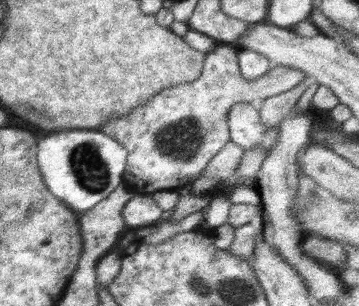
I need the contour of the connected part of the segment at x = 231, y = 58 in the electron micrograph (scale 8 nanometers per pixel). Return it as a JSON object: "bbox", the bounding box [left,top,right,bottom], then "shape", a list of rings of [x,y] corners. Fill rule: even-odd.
{"bbox":[99,41,308,194],"shape":[[[220,41],[216,49],[204,54],[204,65],[198,79],[192,83],[179,84],[165,89],[151,97],[151,101],[135,106],[125,116],[109,118],[99,127],[99,131],[107,131],[112,139],[121,143],[127,149],[125,173],[122,183],[127,185],[135,194],[153,194],[161,190],[180,189],[190,186],[204,173],[207,163],[230,142],[229,108],[235,103],[259,103],[265,98],[279,95],[300,85],[308,76],[301,70],[284,66],[274,66],[263,79],[246,81],[240,75],[238,65],[239,48],[230,41]]]}

